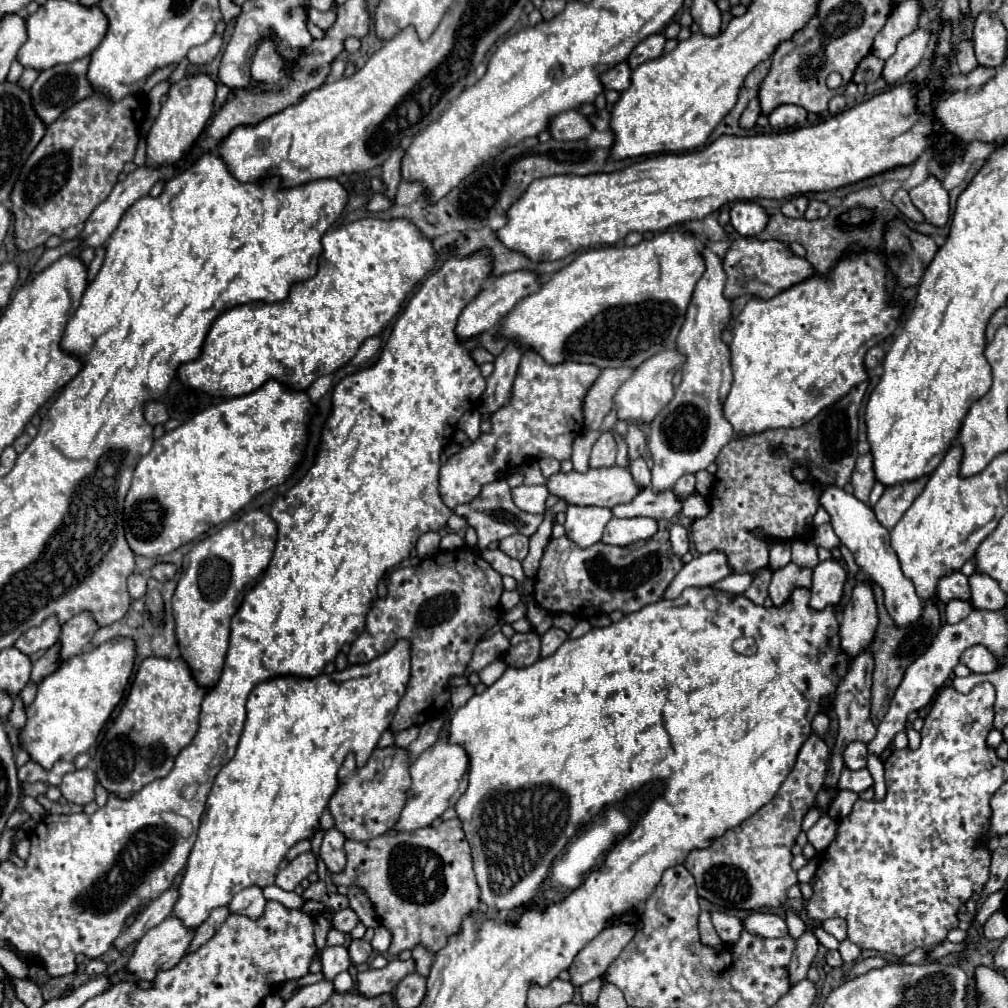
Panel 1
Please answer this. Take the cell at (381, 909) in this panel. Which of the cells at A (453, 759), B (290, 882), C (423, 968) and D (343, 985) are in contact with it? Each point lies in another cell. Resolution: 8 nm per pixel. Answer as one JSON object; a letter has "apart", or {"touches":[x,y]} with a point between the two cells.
{"A":{"touches":[411,831]},"B":"apart","C":{"touches":[425,949]},"D":"apart"}

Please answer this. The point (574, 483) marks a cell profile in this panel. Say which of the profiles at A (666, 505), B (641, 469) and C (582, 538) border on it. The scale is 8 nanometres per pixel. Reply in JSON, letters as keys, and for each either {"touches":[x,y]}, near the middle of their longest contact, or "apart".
{"A":{"touches":[628,501]},"B":{"touches":[633,477]},"C":{"touches":[590,505]}}

